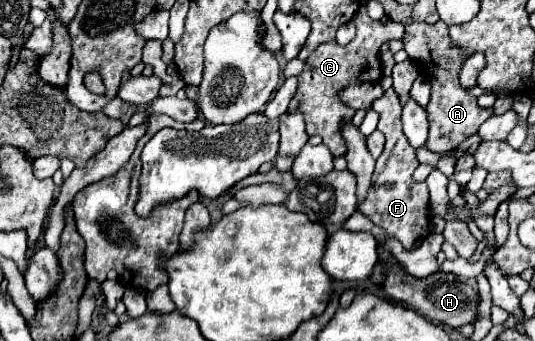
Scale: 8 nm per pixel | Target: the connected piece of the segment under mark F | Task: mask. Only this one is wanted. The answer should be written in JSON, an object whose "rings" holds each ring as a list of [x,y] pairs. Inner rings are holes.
{"rings":[[[388,89],[382,99],[374,101],[374,111],[380,113],[380,131],[386,135],[386,145],[392,145],[390,157],[386,157],[386,165],[380,173],[374,173],[376,181],[368,191],[368,199],[360,205],[360,213],[364,213],[374,225],[388,231],[388,235],[396,237],[406,251],[412,249],[412,245],[426,237],[430,233],[430,215],[428,215],[428,185],[416,183],[412,179],[412,173],[420,165],[416,159],[416,149],[408,143],[406,135],[402,133],[402,107],[398,101],[398,95],[394,89]]]}

